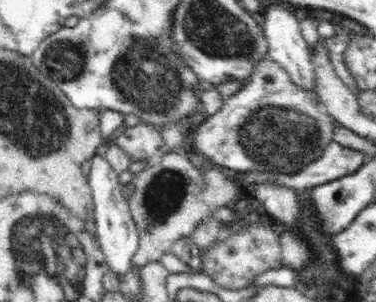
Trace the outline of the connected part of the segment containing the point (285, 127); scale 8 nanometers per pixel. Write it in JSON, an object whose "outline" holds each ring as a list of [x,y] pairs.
{"outline":[[[268,56],[267,59],[264,59],[257,67],[253,68],[250,78],[251,80],[244,84],[238,92],[230,97],[224,98],[224,103],[215,114],[208,116],[199,126],[192,129],[192,132],[189,135],[191,151],[199,152],[200,155],[209,158],[209,160],[212,160],[215,164],[231,168],[238,172],[258,171],[271,172],[273,174],[293,174],[299,172],[304,165],[314,161],[322,153],[322,150],[333,141],[333,130],[335,130],[335,126],[340,126],[340,124],[326,112],[325,106],[323,106],[316,91],[305,91],[303,87],[295,85],[295,83],[291,81],[289,73],[287,73],[287,71],[279,64],[271,61],[270,56]]]}

